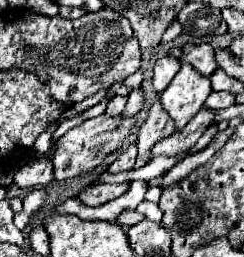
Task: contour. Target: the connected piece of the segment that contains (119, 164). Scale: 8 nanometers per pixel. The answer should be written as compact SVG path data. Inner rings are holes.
M133 143L107 167L107 171L109 173L119 173L119 171L125 171L125 169L131 169L135 165L135 157L137 157L137 145Z

